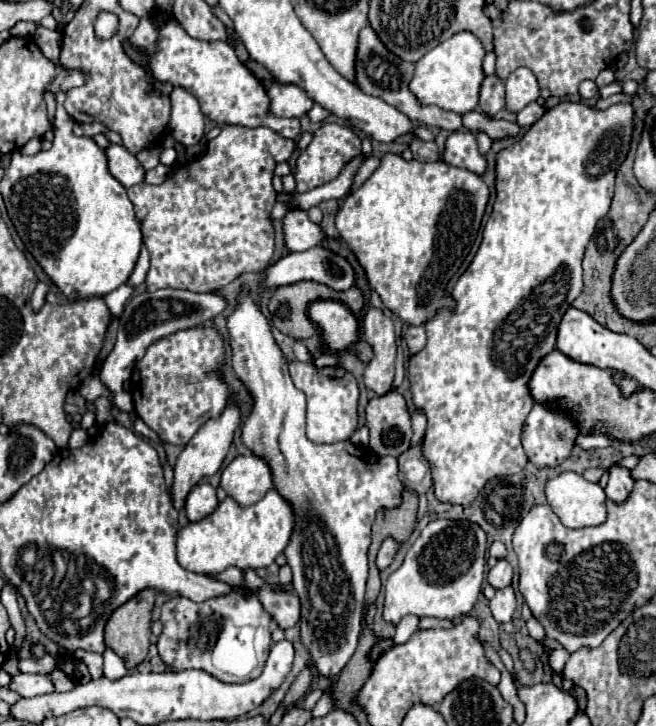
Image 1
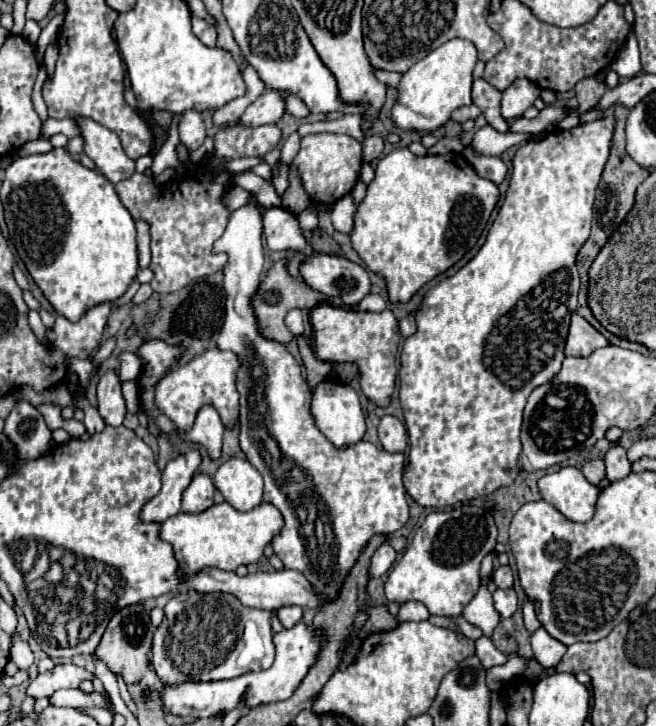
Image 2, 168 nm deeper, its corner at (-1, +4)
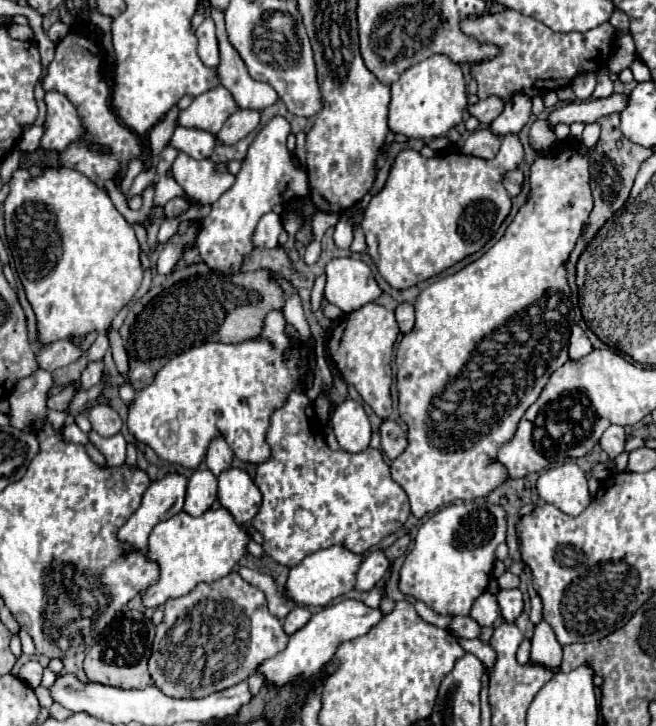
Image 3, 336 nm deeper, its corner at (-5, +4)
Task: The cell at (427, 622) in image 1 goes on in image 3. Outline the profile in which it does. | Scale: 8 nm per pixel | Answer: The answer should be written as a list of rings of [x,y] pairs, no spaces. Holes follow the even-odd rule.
[[[456,616],[450,624],[450,630],[460,638],[478,638],[480,626],[472,616]]]

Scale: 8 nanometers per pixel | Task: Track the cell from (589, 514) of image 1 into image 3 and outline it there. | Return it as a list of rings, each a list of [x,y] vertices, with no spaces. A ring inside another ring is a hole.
[[[574,462],[550,468],[538,476],[538,496],[568,516],[578,516],[590,504],[584,472]]]

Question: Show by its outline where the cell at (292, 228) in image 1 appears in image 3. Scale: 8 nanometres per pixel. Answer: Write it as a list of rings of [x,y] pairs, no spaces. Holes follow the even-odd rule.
[[[268,212],[262,216],[262,220],[256,224],[252,234],[252,244],[256,248],[278,248],[278,236],[284,230],[282,220],[276,212]]]

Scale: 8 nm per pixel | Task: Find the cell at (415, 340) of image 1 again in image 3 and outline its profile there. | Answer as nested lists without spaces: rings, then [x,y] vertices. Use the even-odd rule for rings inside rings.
[[[402,302],[402,304],[398,304],[394,314],[396,314],[396,322],[400,326],[400,332],[404,332],[404,334],[410,332],[414,326],[414,306],[408,302]]]

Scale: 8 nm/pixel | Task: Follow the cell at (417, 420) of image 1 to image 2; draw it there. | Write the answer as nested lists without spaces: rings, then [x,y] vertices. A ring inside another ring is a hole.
[[[242,206],[232,212],[224,234],[214,242],[214,252],[228,252],[228,262],[224,266],[226,316],[218,332],[216,346],[220,350],[234,352],[242,360],[236,372],[236,388],[240,394],[240,448],[264,478],[264,502],[274,504],[284,516],[284,530],[272,540],[272,548],[284,562],[284,568],[298,570],[306,576],[314,588],[314,594],[318,596],[318,604],[322,606],[338,598],[350,568],[356,564],[362,548],[374,534],[394,534],[406,524],[408,502],[402,484],[406,456],[402,452],[390,454],[366,440],[360,440],[348,448],[336,448],[314,426],[310,416],[310,390],[302,378],[300,364],[284,344],[266,340],[260,334],[258,318],[254,316],[254,306],[250,304],[262,280],[264,254],[260,250],[260,228],[262,216],[258,208]]]

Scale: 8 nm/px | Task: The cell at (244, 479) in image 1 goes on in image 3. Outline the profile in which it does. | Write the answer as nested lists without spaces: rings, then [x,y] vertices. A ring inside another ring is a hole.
[[[230,468],[218,476],[218,502],[232,514],[236,524],[246,524],[256,516],[262,494],[244,470]]]

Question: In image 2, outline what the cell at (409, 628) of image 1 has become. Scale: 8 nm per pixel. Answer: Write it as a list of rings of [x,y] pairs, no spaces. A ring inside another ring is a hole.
[[[406,602],[406,604],[400,606],[396,620],[400,624],[404,624],[404,622],[422,622],[422,620],[428,620],[428,616],[430,616],[430,612],[426,610],[426,606],[422,602]]]

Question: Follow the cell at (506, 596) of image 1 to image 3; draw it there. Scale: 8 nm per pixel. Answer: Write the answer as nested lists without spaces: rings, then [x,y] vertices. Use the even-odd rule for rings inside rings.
[[[500,590],[498,592],[498,604],[500,604],[500,614],[506,622],[514,622],[522,614],[522,592],[516,590]]]

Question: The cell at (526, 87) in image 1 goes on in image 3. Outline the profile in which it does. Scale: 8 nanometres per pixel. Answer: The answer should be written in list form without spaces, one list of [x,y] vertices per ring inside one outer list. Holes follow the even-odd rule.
[[[524,94],[514,96],[504,112],[490,122],[490,132],[496,136],[506,136],[506,134],[520,134],[520,130],[526,126],[526,122],[530,120],[530,108],[532,108],[532,100]]]

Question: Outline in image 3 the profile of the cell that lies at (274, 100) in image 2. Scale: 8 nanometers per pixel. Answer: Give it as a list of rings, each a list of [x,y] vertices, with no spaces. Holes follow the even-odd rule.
[[[238,110],[232,114],[226,124],[220,128],[216,138],[224,146],[234,146],[238,140],[242,140],[246,134],[250,134],[260,122],[260,112],[258,110]]]

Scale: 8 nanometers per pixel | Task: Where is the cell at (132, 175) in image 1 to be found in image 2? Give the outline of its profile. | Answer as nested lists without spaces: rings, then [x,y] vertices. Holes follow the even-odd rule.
[[[76,118],[76,120],[80,124],[80,134],[86,140],[84,152],[94,160],[100,174],[104,174],[110,182],[118,184],[136,172],[134,160],[126,156],[122,142],[114,132],[88,118]]]

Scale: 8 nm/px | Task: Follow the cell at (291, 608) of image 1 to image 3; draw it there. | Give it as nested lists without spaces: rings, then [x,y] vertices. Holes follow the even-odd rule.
[[[294,606],[292,608],[292,612],[286,616],[286,620],[284,620],[284,630],[286,630],[286,634],[290,636],[290,634],[294,634],[296,630],[300,630],[308,620],[310,620],[310,612],[308,612],[308,608],[302,608],[302,606]]]

